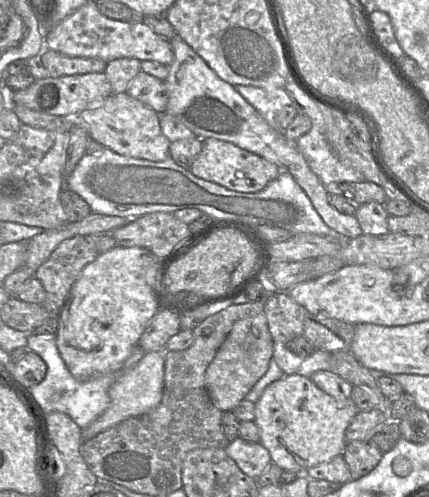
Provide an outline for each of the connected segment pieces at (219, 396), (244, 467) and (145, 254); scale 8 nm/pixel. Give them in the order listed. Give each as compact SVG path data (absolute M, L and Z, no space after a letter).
M264 312L234 323L205 372L205 387L222 412L232 411L266 373L273 356L273 339Z
M239 437L231 441L225 451L244 474L254 479L272 462L268 450L260 442L248 442Z
M115 247L86 265L58 316L56 344L70 373L80 381L119 371L158 312L153 289L160 258L141 247Z

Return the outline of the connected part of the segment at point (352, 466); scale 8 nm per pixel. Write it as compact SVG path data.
M367 441L348 442L342 453L351 480L358 480L370 473L380 462L383 452Z

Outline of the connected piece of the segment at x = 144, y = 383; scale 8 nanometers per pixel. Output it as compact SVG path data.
M165 350L145 352L145 356L132 369L127 370L111 385L109 407L82 429L82 442L94 438L128 418L148 413L160 404L164 388L164 359Z

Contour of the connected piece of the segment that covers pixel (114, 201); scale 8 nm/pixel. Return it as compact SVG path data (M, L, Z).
M109 148L85 153L66 182L66 189L82 197L92 213L137 219L155 212L174 213L197 208L212 218L212 223L234 223L244 227L269 226L288 230L292 235L336 232L317 213L294 177L281 170L279 176L255 193L232 191L224 186L196 177L170 156L159 162L120 155Z

